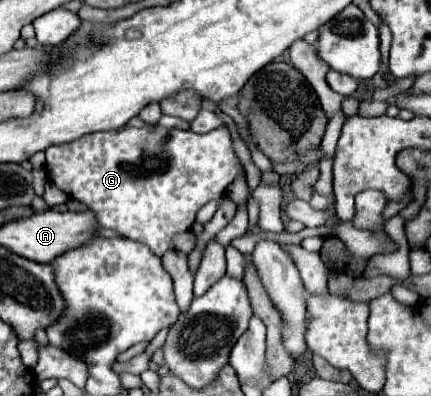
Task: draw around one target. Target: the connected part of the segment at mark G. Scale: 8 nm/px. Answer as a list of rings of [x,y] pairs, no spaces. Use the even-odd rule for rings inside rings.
[[[132,118],[126,126],[118,128],[118,130],[108,130],[108,132],[92,132],[88,136],[82,136],[80,140],[74,140],[74,142],[68,142],[68,144],[60,144],[60,146],[50,146],[46,150],[46,174],[48,174],[48,180],[52,184],[56,184],[62,192],[66,192],[70,198],[86,204],[94,214],[96,214],[96,220],[102,228],[110,228],[114,232],[118,232],[120,236],[124,238],[130,238],[130,240],[136,240],[136,242],[142,242],[146,246],[152,248],[152,252],[156,256],[164,256],[166,250],[172,248],[172,240],[174,236],[182,234],[182,232],[188,232],[196,220],[196,212],[212,202],[212,200],[218,200],[222,198],[226,186],[236,178],[240,170],[240,162],[238,158],[234,156],[234,150],[232,150],[232,140],[230,140],[230,132],[226,126],[222,126],[220,130],[212,130],[208,134],[196,134],[192,130],[178,130],[178,128],[164,128],[160,124],[146,124],[142,122],[140,118]]]

